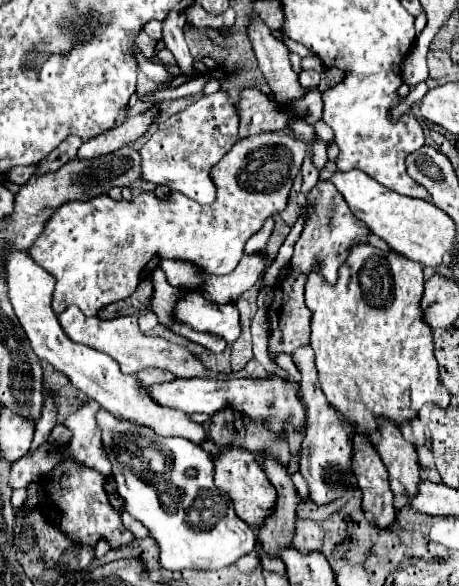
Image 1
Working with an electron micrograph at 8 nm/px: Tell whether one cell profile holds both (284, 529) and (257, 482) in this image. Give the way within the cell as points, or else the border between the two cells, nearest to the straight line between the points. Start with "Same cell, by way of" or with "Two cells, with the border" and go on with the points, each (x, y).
Two cells, with the border (256, 532), (275, 513), (277, 500), (276, 489), (273, 489), (272, 483), (264, 472), (261, 465), (262, 460)

